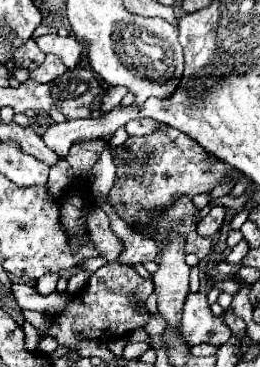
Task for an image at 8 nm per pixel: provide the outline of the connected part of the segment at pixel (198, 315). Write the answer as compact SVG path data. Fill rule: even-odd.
M202 292L188 294L186 308L182 310L180 330L190 346L202 342L222 346L226 342L226 324L210 312L208 300Z

